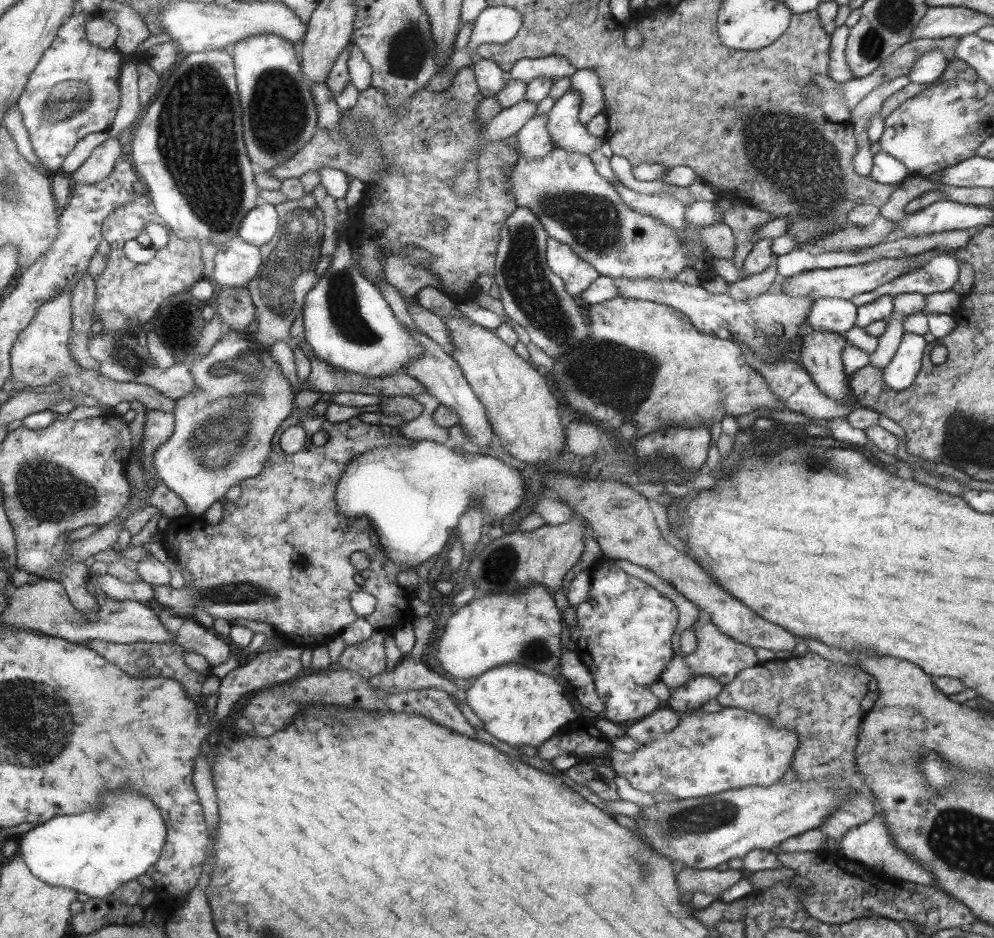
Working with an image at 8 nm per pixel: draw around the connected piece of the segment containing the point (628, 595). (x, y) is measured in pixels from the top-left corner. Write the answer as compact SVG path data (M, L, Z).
M598 561L589 570L592 576L589 598L582 603L577 602L575 606L576 620L580 628L576 654L590 669L597 685L598 696L605 702L605 710L601 716L613 723L638 718L641 720L659 709L660 699L652 694L650 684L660 681L660 674L675 655L672 650L672 634L678 626L678 610L674 602L662 596L656 588L628 575L610 561Z

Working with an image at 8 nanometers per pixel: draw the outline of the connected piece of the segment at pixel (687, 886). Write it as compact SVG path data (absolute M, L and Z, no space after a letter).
M680 868L677 874L677 881L682 891L690 890L696 893L716 894L728 891L730 886L742 880L741 869L729 869L726 872L719 872L715 869L695 870L694 868Z

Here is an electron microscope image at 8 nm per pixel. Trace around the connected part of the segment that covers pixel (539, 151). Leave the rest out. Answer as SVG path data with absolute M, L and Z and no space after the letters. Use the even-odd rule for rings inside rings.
M548 114L534 116L517 132L517 151L521 156L530 156L538 160L554 150L556 144L550 136L549 122Z

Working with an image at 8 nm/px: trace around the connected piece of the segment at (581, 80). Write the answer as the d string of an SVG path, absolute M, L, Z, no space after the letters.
M578 70L571 76L571 90L580 92L580 107L579 121L586 127L588 121L604 112L604 94L602 86L600 86L600 78L592 70Z

